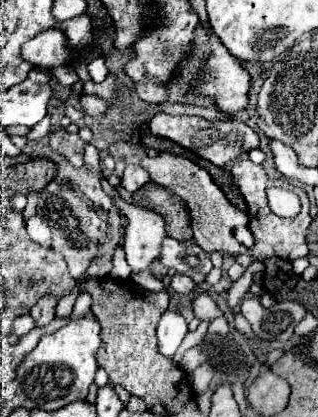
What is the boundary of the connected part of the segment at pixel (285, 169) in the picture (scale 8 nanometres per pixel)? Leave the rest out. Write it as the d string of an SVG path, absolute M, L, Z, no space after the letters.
M269 138L269 148L271 148L271 160L275 164L275 170L281 172L287 180L297 182L295 170L301 168L301 164L297 162L295 152L289 146L285 146L283 142L275 140L275 138Z

